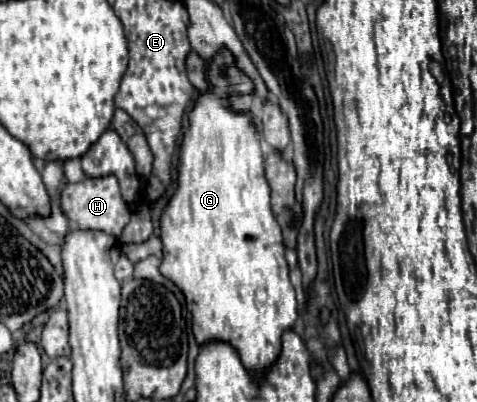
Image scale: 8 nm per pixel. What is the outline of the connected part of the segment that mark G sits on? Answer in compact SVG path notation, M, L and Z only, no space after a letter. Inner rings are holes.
M222 51L210 61L208 77L214 91L200 95L190 111L190 129L180 147L178 189L160 219L160 239L164 245L160 273L182 289L186 307L192 313L196 343L230 343L238 351L238 357L252 379L262 381L282 351L284 331L292 329L296 323L296 291L288 277L282 231L270 209L270 187L264 179L260 133L250 123L252 81L232 65L232 55L228 51ZM220 67L228 69L226 77L218 73Z

